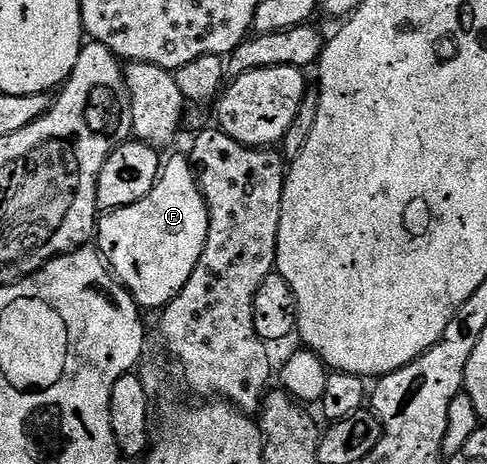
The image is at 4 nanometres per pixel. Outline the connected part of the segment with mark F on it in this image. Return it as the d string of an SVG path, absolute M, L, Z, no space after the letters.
M186 156L170 158L167 162L165 159L152 192L148 192L144 200L136 200L136 204L128 204L128 208L103 213L96 223L96 246L111 274L134 295L135 302L146 312L161 311L182 291L184 284L188 284L188 276L192 276L192 268L196 268L207 240L208 208L198 187L197 173Z

